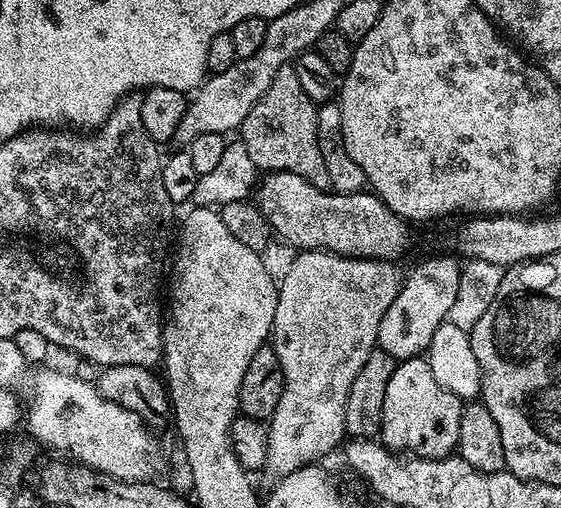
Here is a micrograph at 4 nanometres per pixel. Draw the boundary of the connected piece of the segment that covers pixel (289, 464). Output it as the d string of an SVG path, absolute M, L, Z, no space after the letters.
M302 250L296 256L298 258L286 268L285 275L279 278L277 307L275 308L275 320L271 335L273 351L275 356L279 356L279 364L283 368L285 387L283 394L279 396L279 404L275 408L272 418L268 419L267 422L269 435L267 436L264 469L270 470L275 476L274 479L277 480L287 477L289 473L293 473L297 469L316 463L318 461L317 454L329 454L337 445L338 449L346 441L345 405L347 404L347 392L351 392L351 384L355 381L359 368L363 368L363 364L367 364L367 356L377 346L377 333L379 332L379 324L383 320L383 312L387 312L387 308L391 308L391 300L395 300L403 281L403 270L400 270L397 264L384 258L346 258L340 254L333 254L330 250Z

